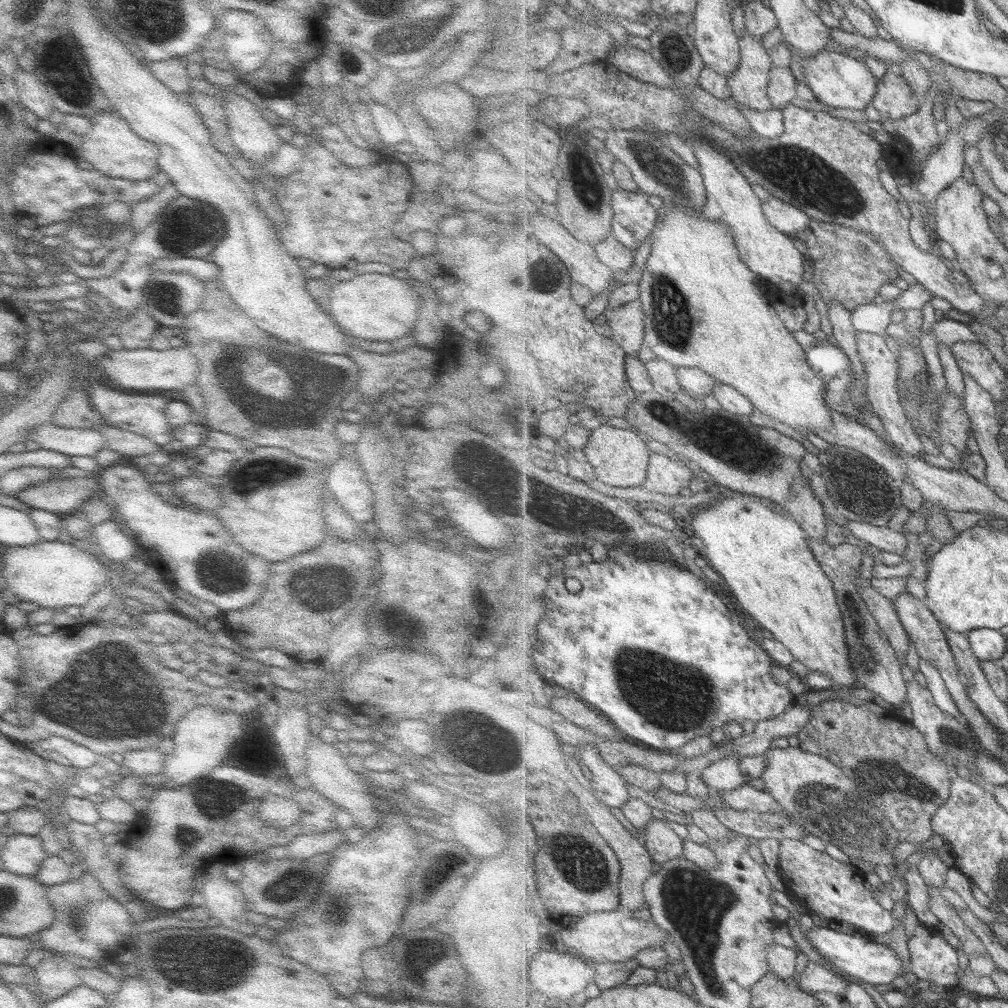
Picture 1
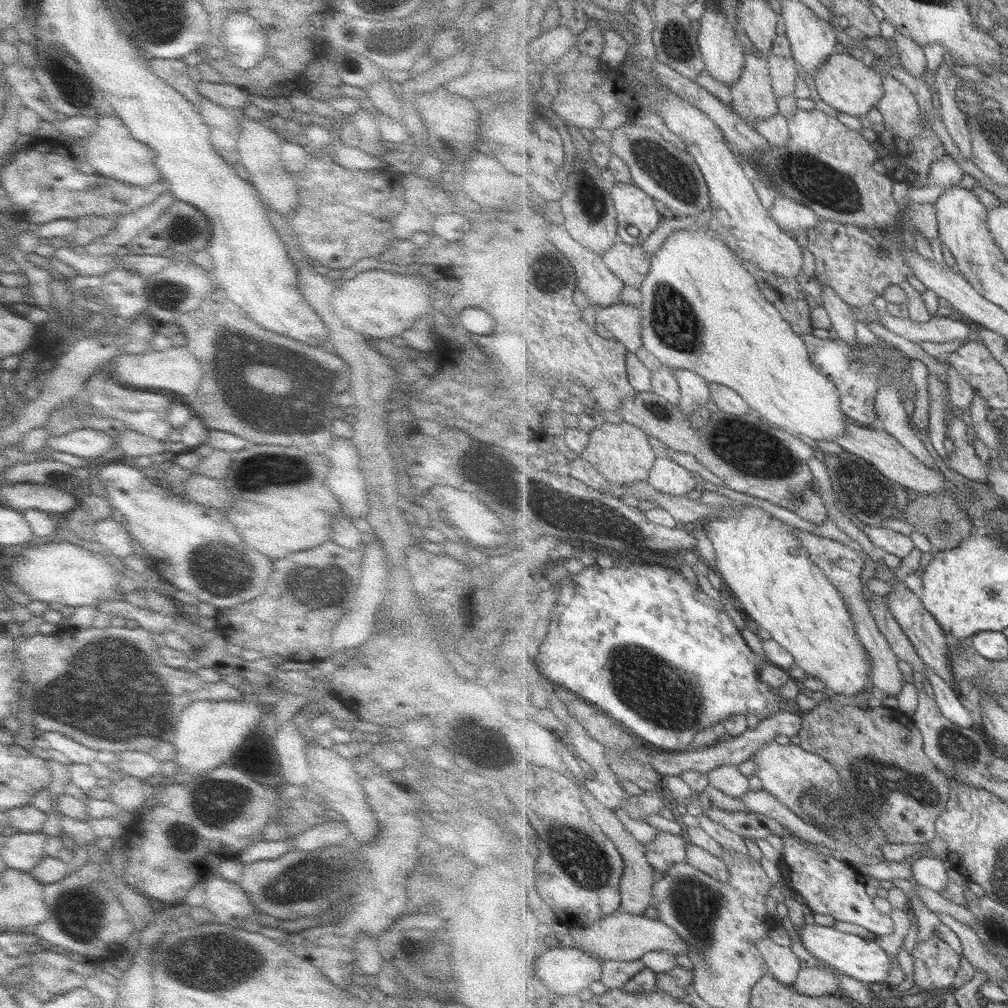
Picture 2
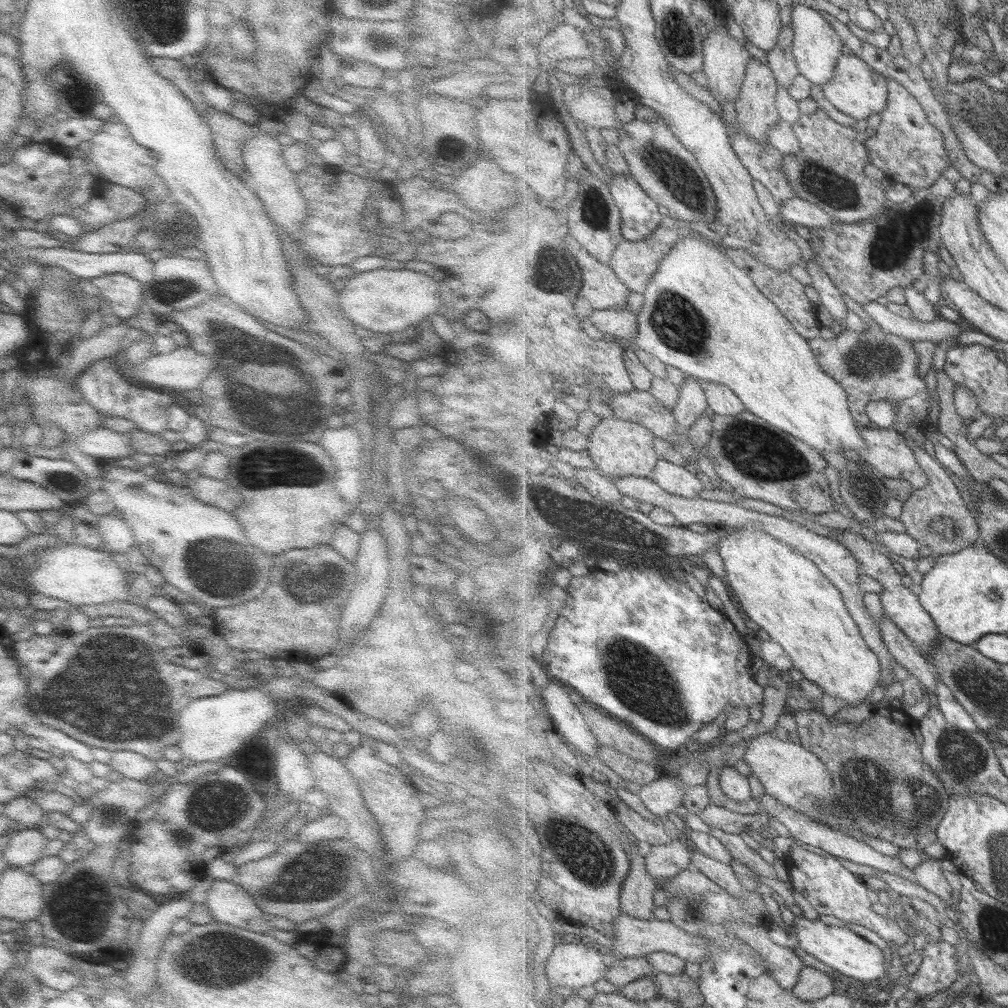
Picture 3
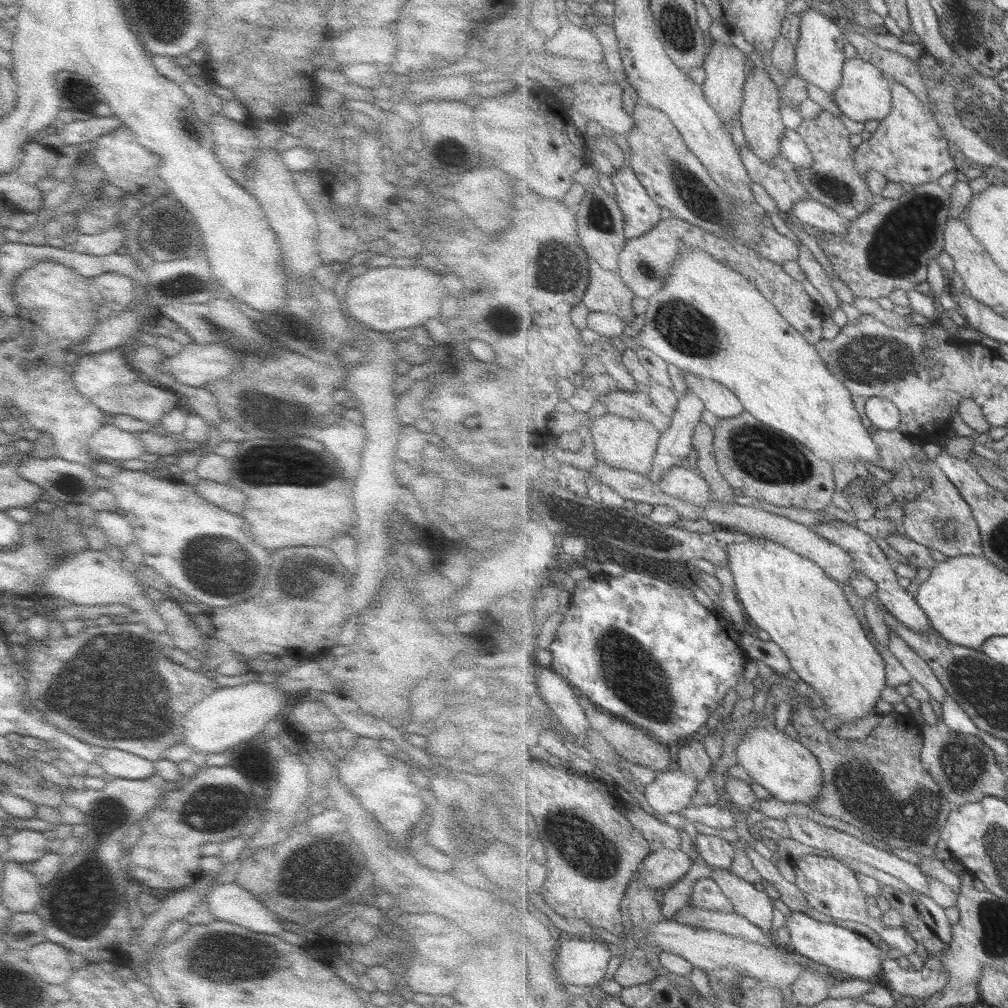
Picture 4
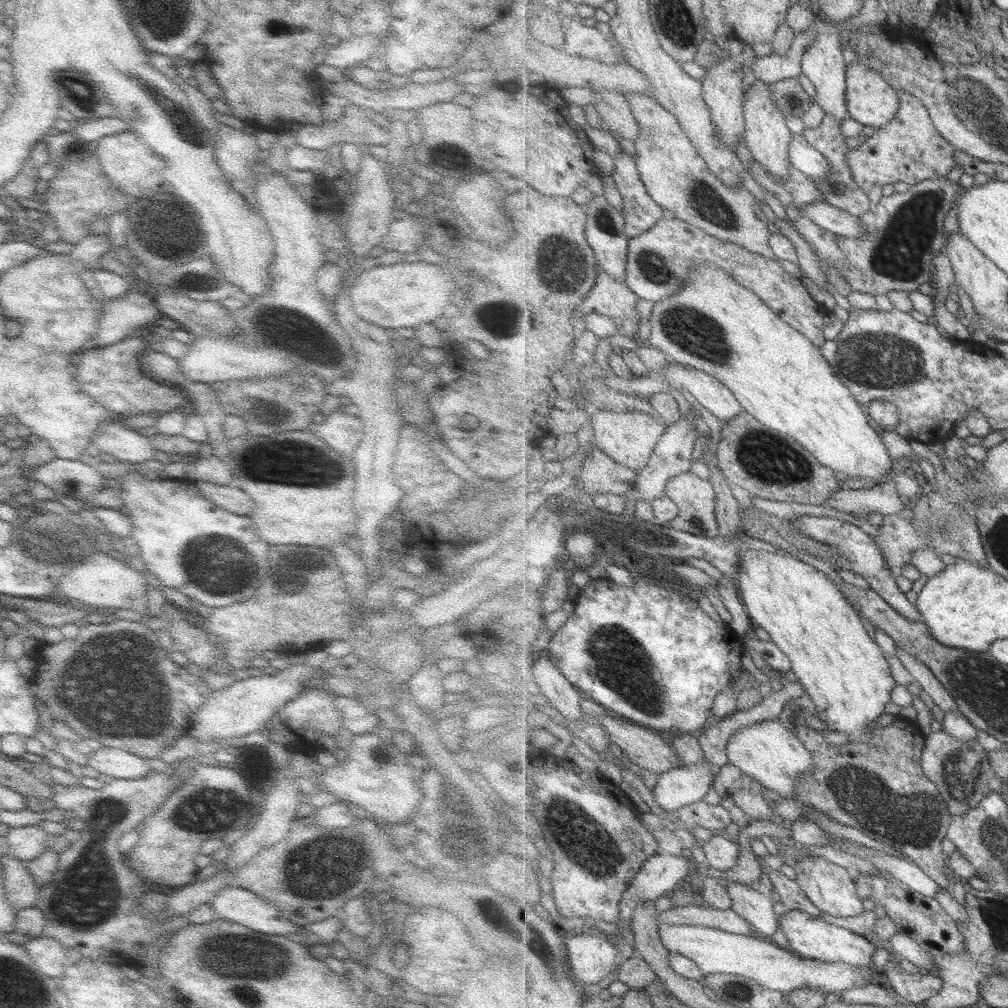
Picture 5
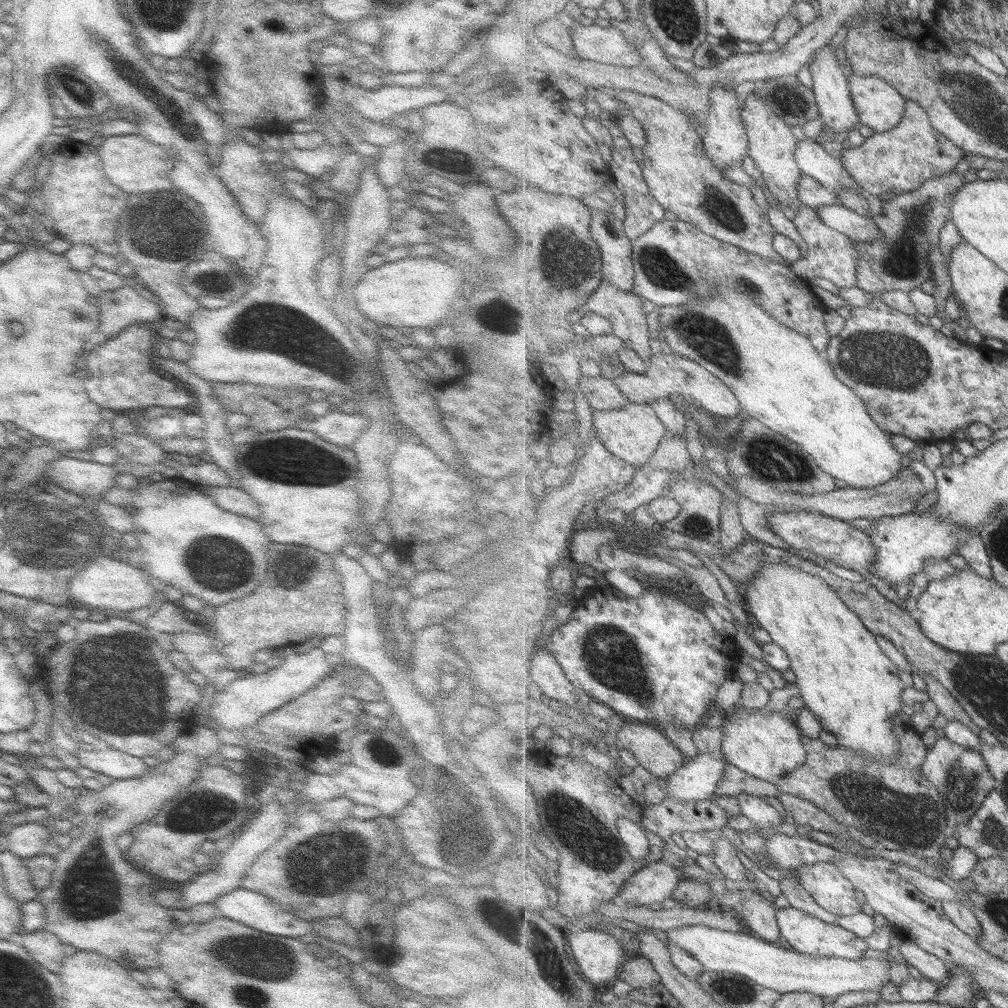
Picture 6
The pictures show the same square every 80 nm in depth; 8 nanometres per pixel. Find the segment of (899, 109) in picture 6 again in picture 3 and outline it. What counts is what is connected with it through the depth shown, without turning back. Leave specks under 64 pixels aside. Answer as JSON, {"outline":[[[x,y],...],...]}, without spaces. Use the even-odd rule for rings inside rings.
{"outline":[[[841,55],[838,60],[835,76],[827,85],[823,85],[825,98],[839,111],[851,116],[855,121],[866,120],[869,116],[881,116],[888,107],[888,78],[877,72],[857,55]]]}

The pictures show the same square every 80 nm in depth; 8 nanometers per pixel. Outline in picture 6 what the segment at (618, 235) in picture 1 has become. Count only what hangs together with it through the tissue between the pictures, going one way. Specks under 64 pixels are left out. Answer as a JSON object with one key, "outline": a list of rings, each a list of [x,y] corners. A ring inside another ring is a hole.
{"outline":[[[608,121],[608,128],[612,135],[612,160],[610,161],[610,171],[614,176],[614,182],[624,196],[625,220],[624,230],[625,235],[633,242],[645,235],[654,224],[663,219],[665,216],[665,207],[653,196],[649,185],[647,184],[644,172],[641,168],[641,163],[633,156],[632,144],[627,137],[623,136],[623,130],[613,121]]]}

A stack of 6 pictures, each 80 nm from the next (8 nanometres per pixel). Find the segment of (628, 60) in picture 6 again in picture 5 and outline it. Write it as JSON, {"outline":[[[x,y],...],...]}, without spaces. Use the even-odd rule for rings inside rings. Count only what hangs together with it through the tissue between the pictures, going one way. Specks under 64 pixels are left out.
{"outline":[[[561,14],[558,19],[563,22],[563,28],[565,28],[565,44],[561,46],[561,50],[581,58],[595,58],[605,64],[627,62],[619,41],[614,36],[610,38],[595,27],[581,24],[578,18],[573,20],[571,18],[567,16],[563,20],[563,14]]]}

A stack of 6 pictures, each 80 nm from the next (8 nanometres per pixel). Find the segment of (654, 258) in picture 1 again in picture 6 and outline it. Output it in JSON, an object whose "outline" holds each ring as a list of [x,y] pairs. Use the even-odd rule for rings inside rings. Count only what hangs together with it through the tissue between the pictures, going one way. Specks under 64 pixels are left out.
{"outline":[[[723,286],[714,294],[711,302],[691,306],[693,312],[679,306],[657,309],[661,325],[658,338],[665,337],[671,352],[697,361],[709,372],[721,377],[741,400],[741,406],[749,410],[752,418],[761,421],[772,431],[788,436],[795,444],[800,444],[825,472],[847,482],[849,487],[875,488],[900,474],[904,468],[904,455],[893,444],[893,434],[885,432],[869,412],[864,400],[837,378],[832,362],[813,346],[809,337],[777,322],[764,308],[740,292]]]}

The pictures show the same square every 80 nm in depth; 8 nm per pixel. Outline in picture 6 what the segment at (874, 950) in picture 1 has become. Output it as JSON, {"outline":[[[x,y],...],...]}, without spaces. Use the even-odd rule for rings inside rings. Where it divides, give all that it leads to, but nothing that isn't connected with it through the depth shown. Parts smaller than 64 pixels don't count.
{"outline":[[[787,907],[778,909],[776,914],[780,933],[783,938],[797,952],[838,959],[859,960],[868,948],[866,939],[857,936],[856,933],[841,925],[829,924],[827,921],[814,917],[811,913],[804,910]]]}

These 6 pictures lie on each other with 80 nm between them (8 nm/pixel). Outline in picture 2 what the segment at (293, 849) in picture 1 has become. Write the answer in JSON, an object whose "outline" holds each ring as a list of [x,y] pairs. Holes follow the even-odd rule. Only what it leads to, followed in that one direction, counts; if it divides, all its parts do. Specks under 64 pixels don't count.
{"outline":[[[327,820],[323,824],[316,824],[295,836],[293,845],[297,850],[311,852],[323,846],[333,846],[343,842],[343,838],[350,838],[348,828],[343,821]]]}

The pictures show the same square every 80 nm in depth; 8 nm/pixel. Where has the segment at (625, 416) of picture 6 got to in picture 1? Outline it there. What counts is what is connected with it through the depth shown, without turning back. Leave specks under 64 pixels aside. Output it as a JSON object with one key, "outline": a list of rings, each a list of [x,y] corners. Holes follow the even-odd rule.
{"outline":[[[600,425],[593,429],[589,442],[584,446],[583,452],[588,461],[594,466],[599,480],[615,487],[620,493],[624,488],[642,486],[648,478],[649,463],[652,452],[645,444],[645,436],[634,428],[621,429],[608,425]]]}

